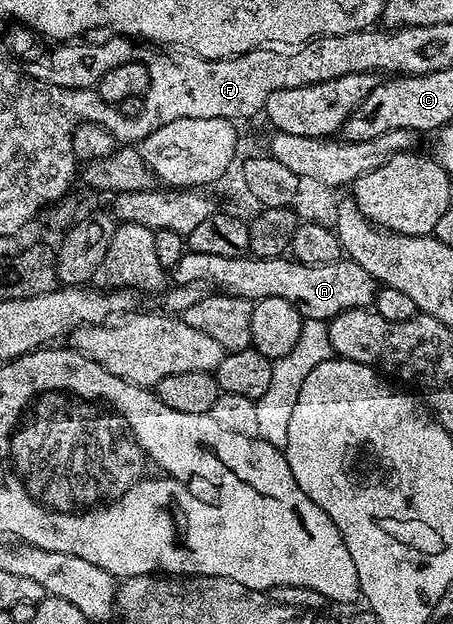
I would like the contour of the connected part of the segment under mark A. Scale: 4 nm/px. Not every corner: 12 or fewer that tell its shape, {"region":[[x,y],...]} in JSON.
{"region":[[182,253],[175,285],[292,302],[306,320],[370,308],[376,281],[349,258]]}

